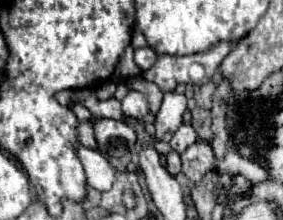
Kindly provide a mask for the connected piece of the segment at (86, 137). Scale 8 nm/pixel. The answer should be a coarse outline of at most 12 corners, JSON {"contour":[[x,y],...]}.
{"contour":[[90,121],[78,127],[78,141],[88,149],[98,149]]}

